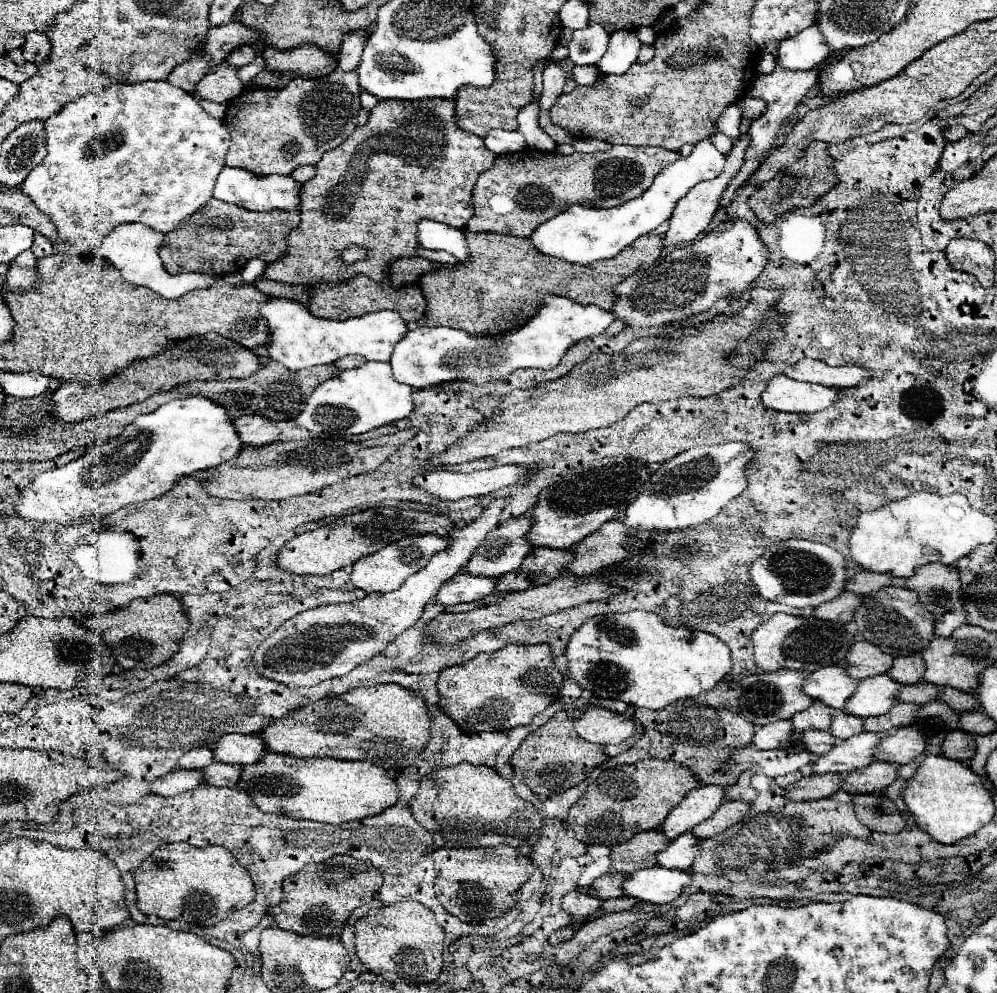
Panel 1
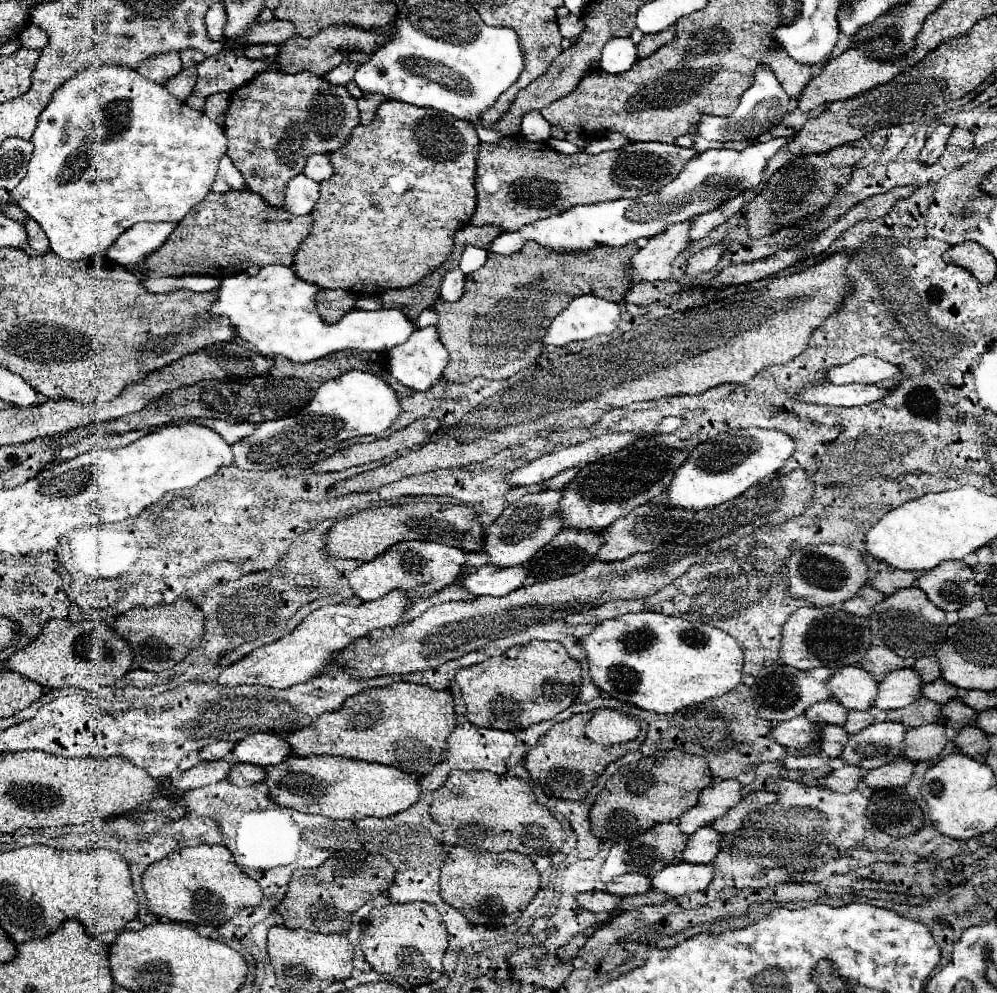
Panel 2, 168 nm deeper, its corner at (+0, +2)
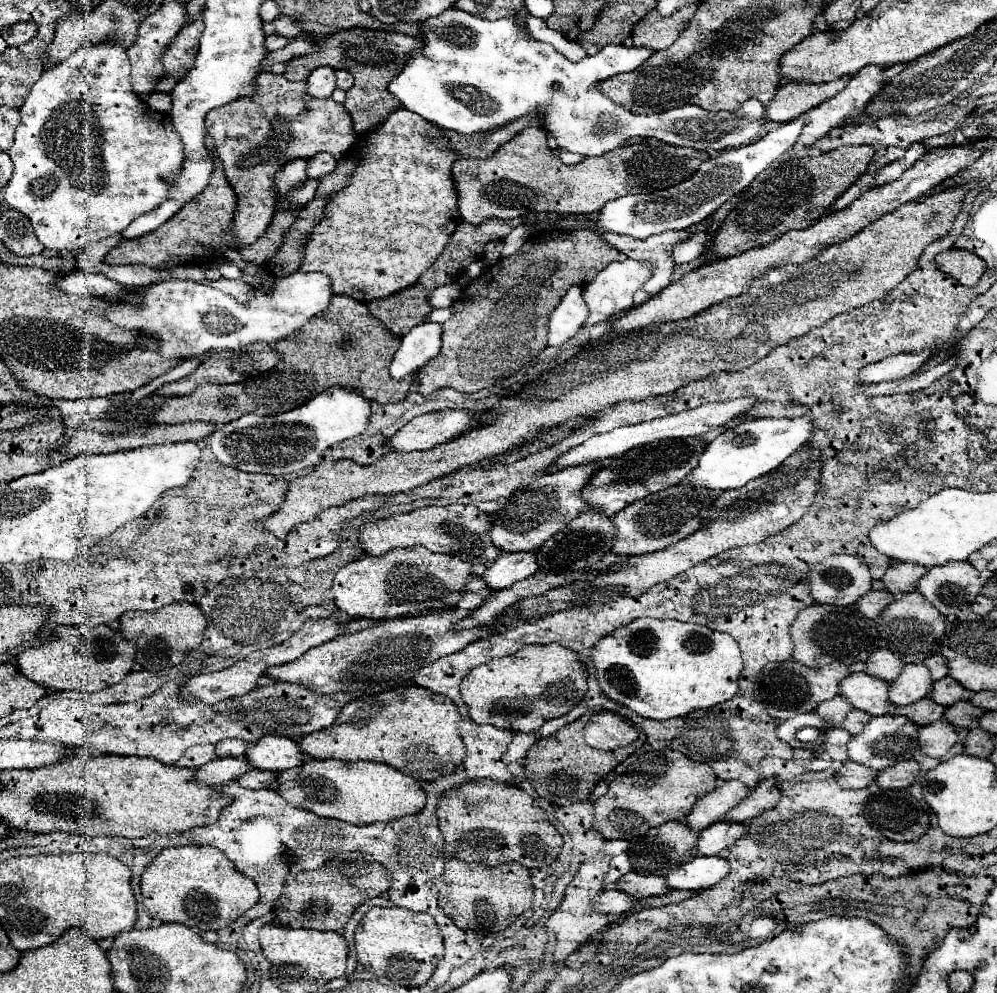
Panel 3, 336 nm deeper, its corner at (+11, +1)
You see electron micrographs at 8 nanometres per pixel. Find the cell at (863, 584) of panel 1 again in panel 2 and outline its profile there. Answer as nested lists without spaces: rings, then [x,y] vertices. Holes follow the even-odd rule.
[[[881,570],[877,574],[877,578],[869,580],[869,586],[873,586],[875,590],[883,592],[883,594],[893,594],[901,588],[909,588],[913,586],[913,582],[919,578],[919,574],[915,572],[903,572],[903,570]]]

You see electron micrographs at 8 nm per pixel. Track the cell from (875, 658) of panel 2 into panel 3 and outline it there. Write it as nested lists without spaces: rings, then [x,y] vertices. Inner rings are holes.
[[[878,649],[866,661],[866,673],[884,681],[894,681],[904,669],[900,657],[896,657],[890,649]]]

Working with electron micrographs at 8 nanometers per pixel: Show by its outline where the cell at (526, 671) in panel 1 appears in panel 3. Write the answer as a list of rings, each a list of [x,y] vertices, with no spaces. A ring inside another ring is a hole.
[[[526,645],[516,655],[492,659],[488,665],[472,669],[460,685],[470,719],[484,725],[494,725],[508,731],[536,733],[544,721],[566,715],[578,705],[586,687],[586,665],[578,653],[558,645]]]

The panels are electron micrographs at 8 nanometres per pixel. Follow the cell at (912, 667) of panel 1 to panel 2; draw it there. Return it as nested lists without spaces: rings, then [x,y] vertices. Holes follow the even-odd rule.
[[[935,656],[915,660],[913,670],[915,670],[915,668],[917,668],[917,672],[921,674],[921,680],[923,680],[923,682],[933,682],[933,680],[941,678],[941,670],[939,670],[939,664],[937,664],[937,658],[935,658]]]

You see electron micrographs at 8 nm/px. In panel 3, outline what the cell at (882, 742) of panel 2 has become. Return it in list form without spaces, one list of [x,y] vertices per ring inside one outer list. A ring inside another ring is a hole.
[[[880,715],[866,723],[866,729],[852,737],[848,745],[848,759],[870,769],[882,771],[900,761],[918,757],[918,725],[902,715]]]

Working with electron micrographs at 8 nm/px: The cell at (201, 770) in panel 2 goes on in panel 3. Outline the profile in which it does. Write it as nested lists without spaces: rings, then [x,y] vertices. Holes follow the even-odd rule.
[[[224,757],[224,759],[214,759],[206,765],[202,765],[196,771],[196,779],[204,785],[224,787],[230,781],[236,781],[240,775],[244,775],[250,769],[252,769],[252,765],[246,757]]]

